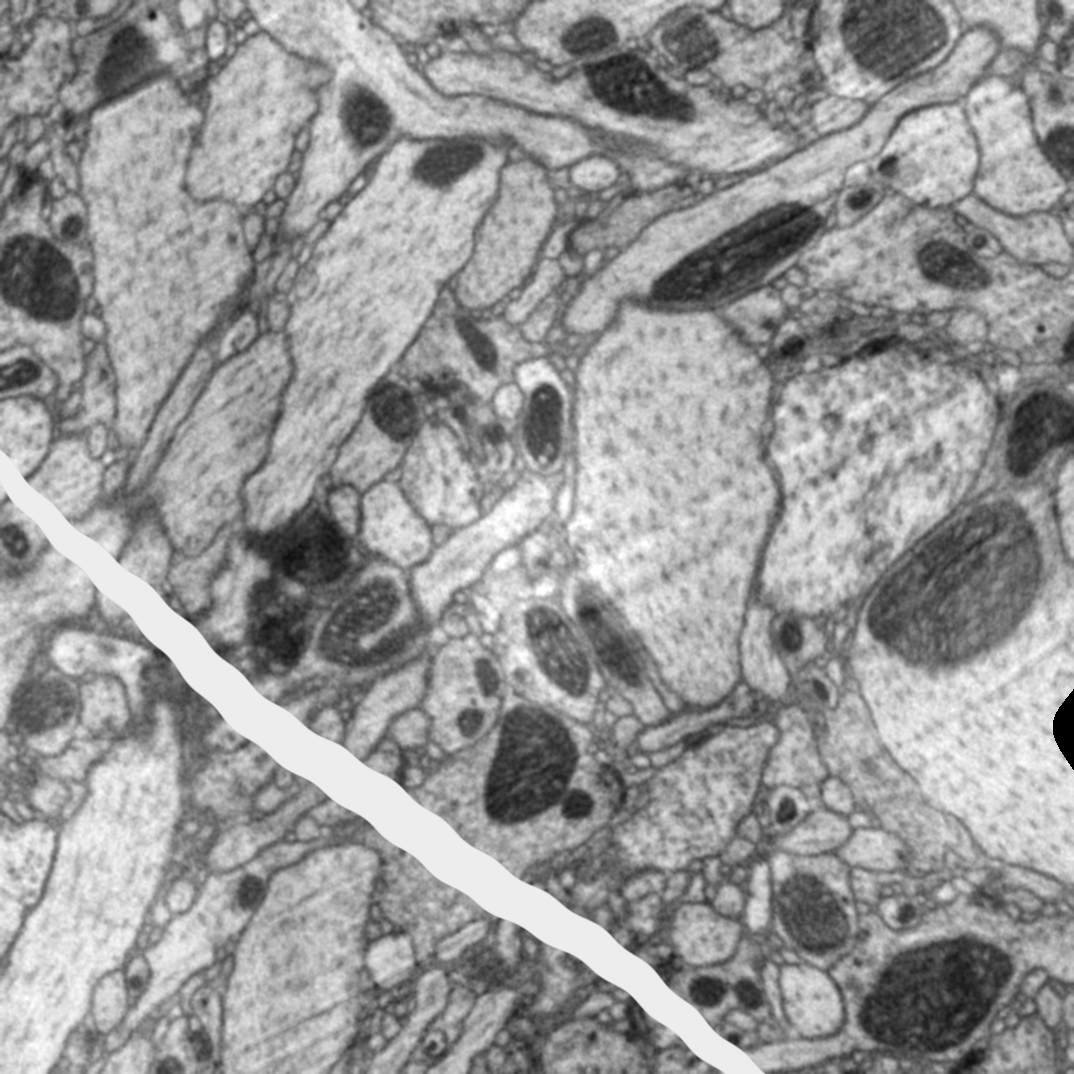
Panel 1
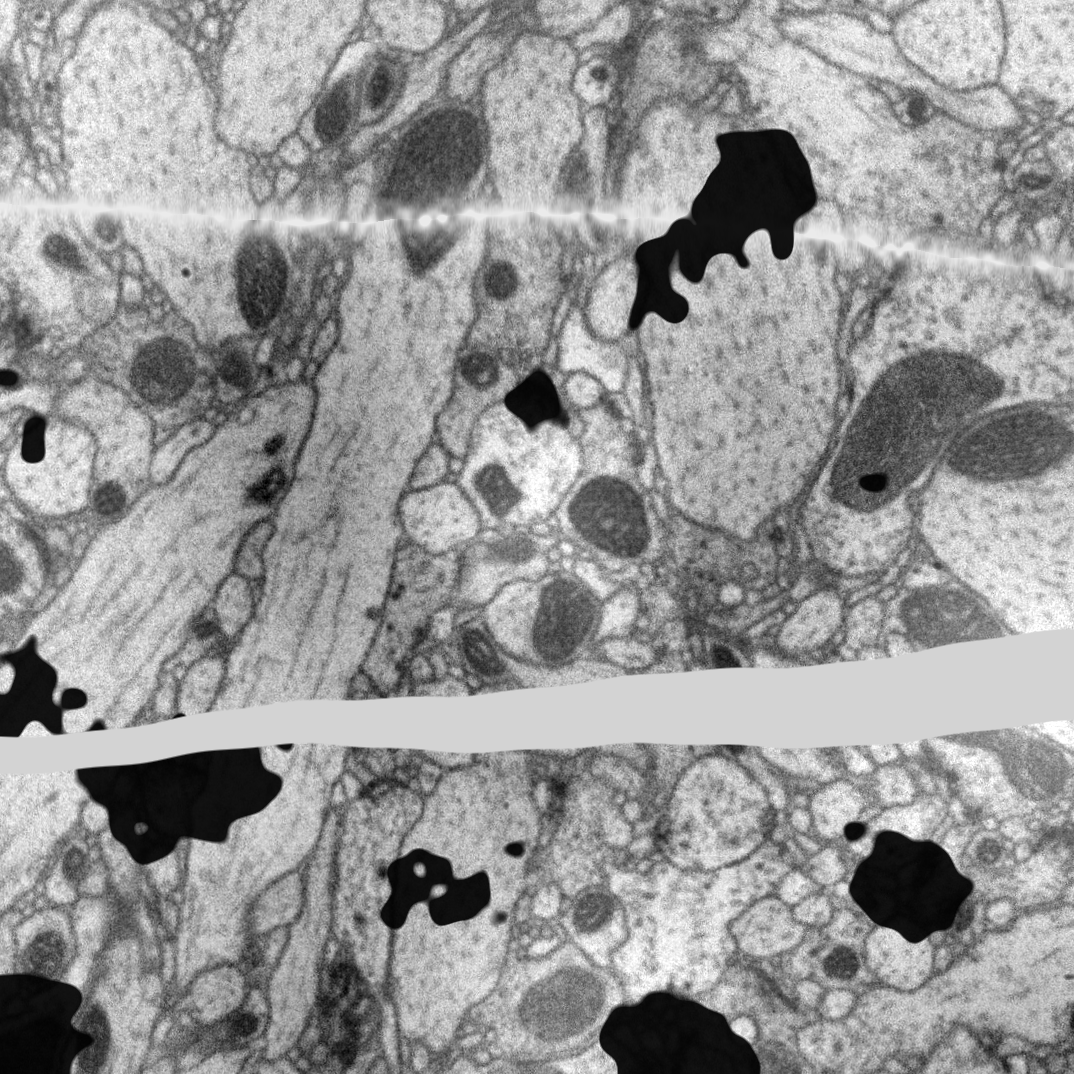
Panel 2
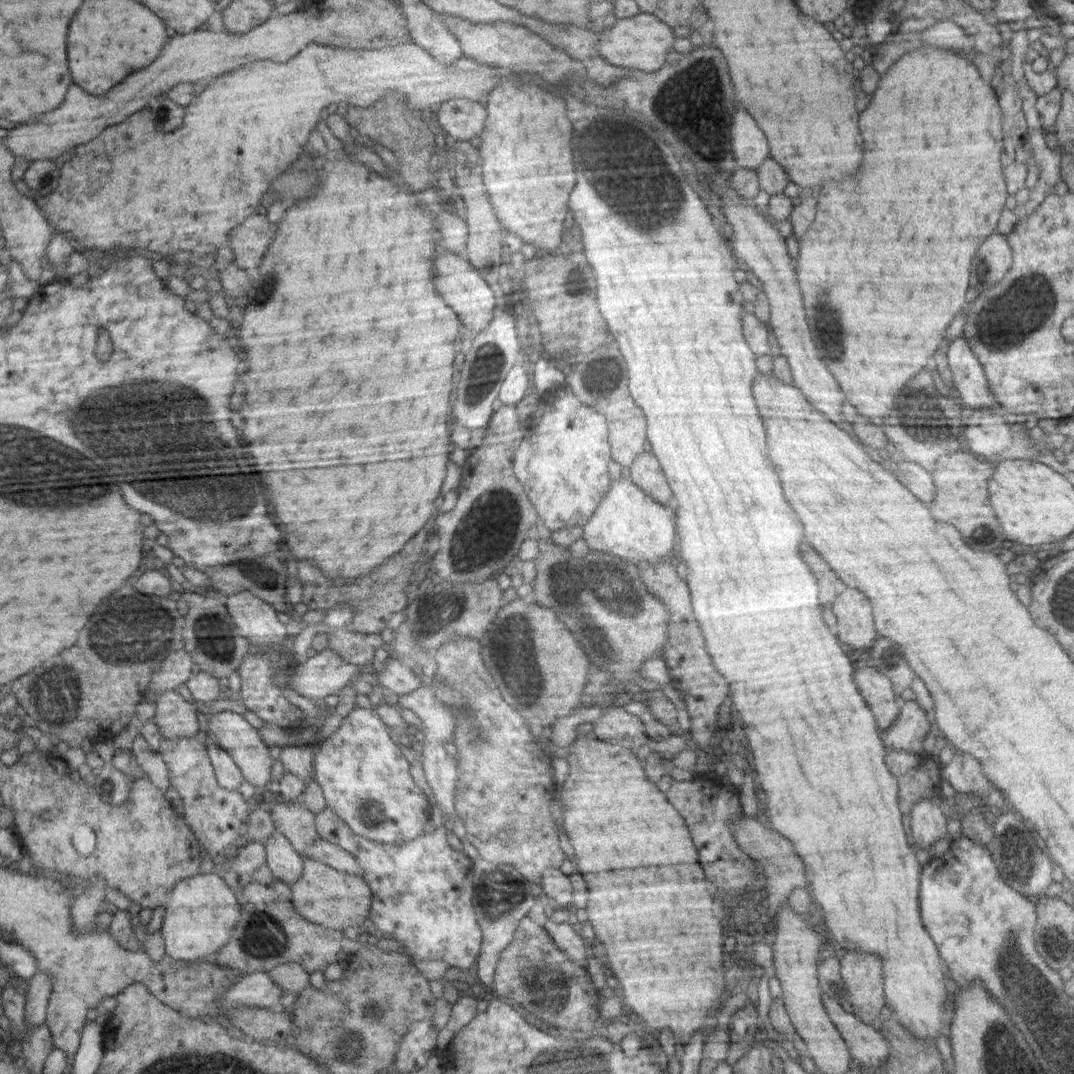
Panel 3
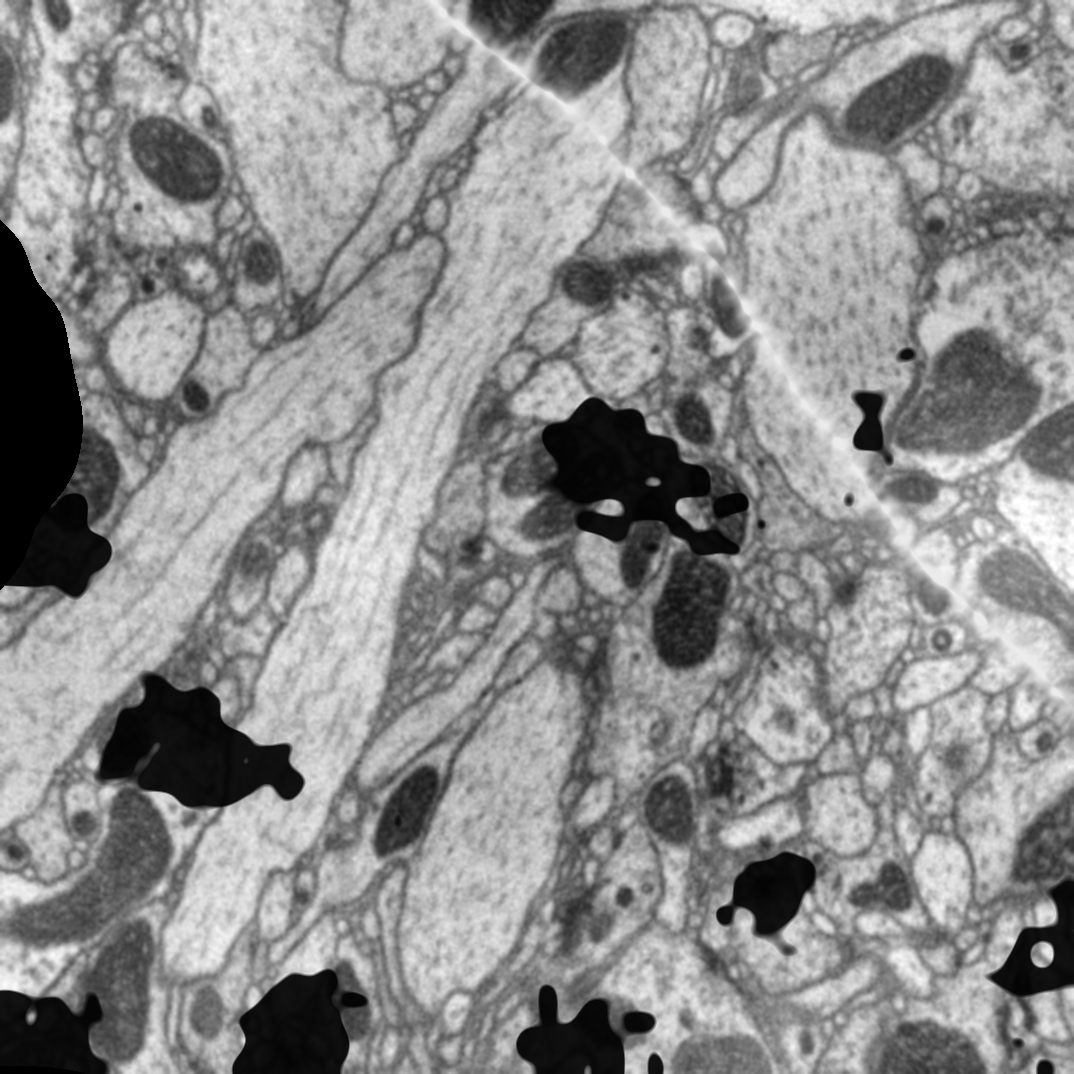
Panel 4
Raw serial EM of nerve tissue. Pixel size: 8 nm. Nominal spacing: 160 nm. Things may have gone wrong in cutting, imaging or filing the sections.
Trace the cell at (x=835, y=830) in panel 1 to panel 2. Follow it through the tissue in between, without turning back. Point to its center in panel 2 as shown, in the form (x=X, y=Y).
(x=836, y=806)

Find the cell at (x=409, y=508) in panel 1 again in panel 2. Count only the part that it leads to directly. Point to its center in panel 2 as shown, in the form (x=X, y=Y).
(x=440, y=519)

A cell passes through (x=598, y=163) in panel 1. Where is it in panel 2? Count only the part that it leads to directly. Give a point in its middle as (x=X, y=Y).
(x=596, y=82)

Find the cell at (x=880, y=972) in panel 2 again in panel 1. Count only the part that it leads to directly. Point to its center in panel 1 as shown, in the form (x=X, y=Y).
(x=812, y=997)

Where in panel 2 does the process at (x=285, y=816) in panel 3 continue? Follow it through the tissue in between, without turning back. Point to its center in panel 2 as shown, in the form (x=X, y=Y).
(x=827, y=868)

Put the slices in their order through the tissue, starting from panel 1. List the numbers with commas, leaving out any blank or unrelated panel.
1, 4, 3, 2

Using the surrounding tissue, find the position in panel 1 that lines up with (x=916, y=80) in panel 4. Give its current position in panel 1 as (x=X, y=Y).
(x=766, y=231)

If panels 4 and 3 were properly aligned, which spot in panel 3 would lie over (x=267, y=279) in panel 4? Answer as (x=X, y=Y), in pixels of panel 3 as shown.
(x=920, y=426)

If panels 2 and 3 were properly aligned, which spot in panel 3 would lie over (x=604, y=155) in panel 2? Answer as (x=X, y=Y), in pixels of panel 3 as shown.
(x=460, y=186)

